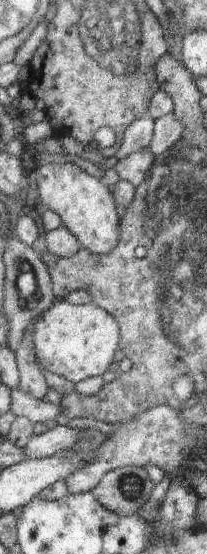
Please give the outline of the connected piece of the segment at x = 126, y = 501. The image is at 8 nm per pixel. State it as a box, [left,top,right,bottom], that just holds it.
[91,465,154,516]

